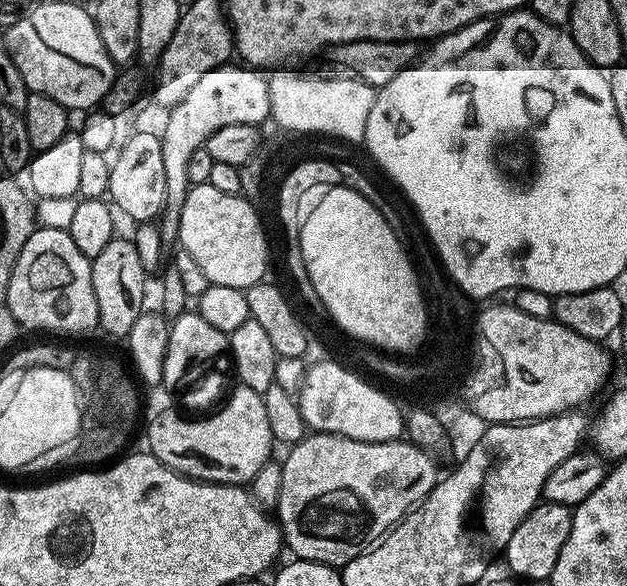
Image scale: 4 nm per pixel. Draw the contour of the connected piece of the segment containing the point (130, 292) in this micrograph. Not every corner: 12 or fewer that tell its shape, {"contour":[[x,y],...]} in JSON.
{"contour":[[132,240],[92,258],[98,326],[125,339],[146,308]]}

